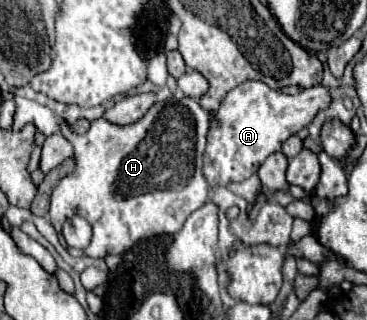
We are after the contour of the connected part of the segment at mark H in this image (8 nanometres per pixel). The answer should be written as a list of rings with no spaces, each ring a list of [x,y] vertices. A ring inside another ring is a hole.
[[[168,97],[154,103],[148,113],[126,127],[106,123],[106,119],[92,121],[90,129],[82,135],[68,129],[64,137],[74,147],[76,169],[60,181],[52,193],[52,209],[48,211],[54,229],[60,233],[66,219],[80,215],[94,231],[90,245],[82,251],[88,257],[120,255],[132,249],[138,241],[156,237],[156,233],[174,233],[170,223],[184,223],[190,213],[208,203],[208,183],[202,175],[202,155],[206,147],[206,133],[210,127],[210,115],[192,97]]]

